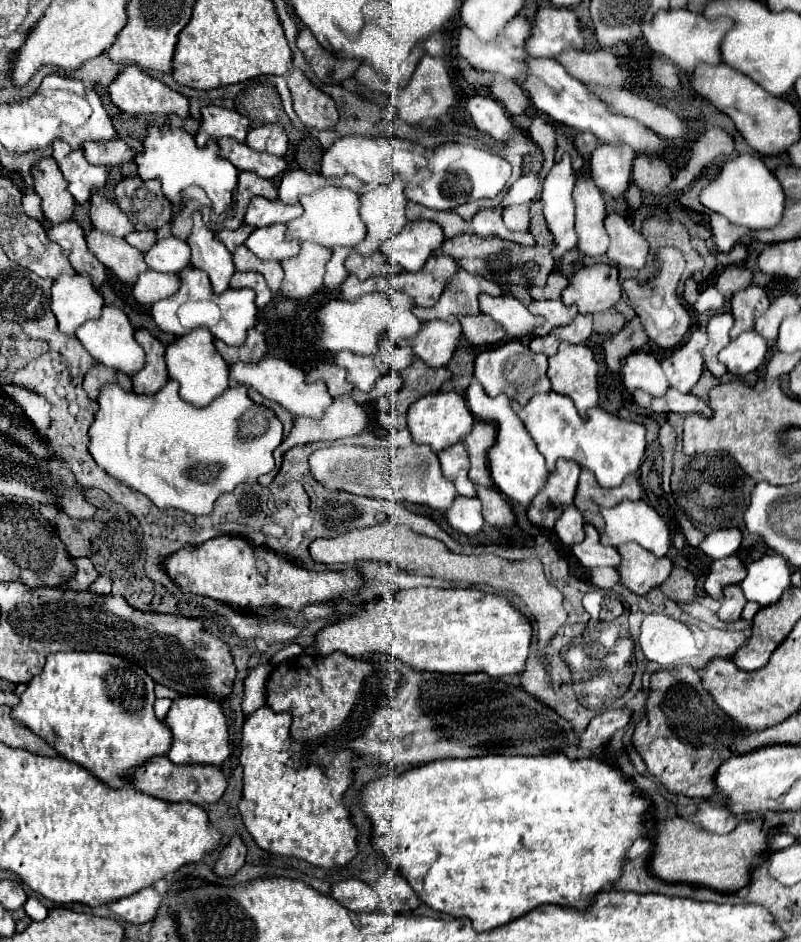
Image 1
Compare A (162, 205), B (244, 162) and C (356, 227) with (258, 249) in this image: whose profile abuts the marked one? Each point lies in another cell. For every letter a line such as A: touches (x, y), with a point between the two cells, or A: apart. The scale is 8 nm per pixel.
A: apart
B: apart
C: touches (290, 239)

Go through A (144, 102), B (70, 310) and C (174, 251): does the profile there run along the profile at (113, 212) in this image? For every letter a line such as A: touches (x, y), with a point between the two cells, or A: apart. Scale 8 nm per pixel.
A: apart
B: apart
C: apart

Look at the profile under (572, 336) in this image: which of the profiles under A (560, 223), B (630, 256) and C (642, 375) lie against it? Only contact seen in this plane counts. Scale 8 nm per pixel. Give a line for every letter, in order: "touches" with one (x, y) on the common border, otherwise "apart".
A: apart
B: apart
C: apart

